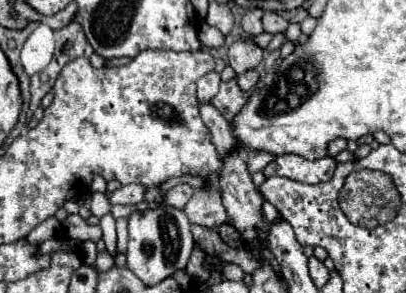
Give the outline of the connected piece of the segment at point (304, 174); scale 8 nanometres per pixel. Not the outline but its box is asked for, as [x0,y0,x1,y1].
[265,155,337,185]

